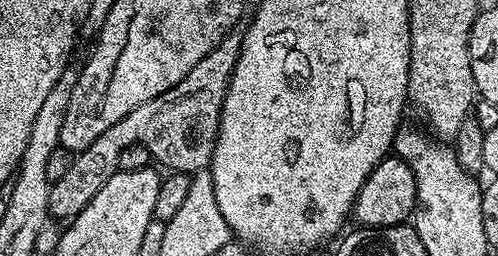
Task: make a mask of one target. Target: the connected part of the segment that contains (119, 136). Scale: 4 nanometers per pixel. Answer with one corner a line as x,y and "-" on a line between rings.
239,30
231,31
222,42
214,45
214,49
210,49
210,53
206,53
206,57
202,57
202,61
198,61
198,65
194,65
194,69
190,69
190,73
186,73
186,77
182,77
182,81
178,81
178,85
174,85
174,89
154,97
154,101
146,101
142,105
130,109
130,113
126,113
126,117
122,117
122,121
110,125
110,129
106,129
106,133
102,133
102,137
98,137
85,151
79,152
73,158
70,169
63,177
58,177
58,181
54,181
49,186
49,216
53,220
71,221
76,218
78,213
82,213
82,209
86,209
86,205
90,205
90,201
94,201
94,196
102,193
102,185
106,185
106,181
110,181
110,177
114,177
120,170
122,152
130,145
142,145
152,154
153,160
161,168
168,167
164,169
169,172
195,173
205,170
212,161
214,145
220,128
220,114
224,108
230,77
234,73
234,65
238,65
238,53
243,40
243,34

